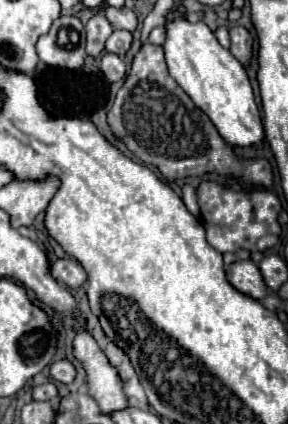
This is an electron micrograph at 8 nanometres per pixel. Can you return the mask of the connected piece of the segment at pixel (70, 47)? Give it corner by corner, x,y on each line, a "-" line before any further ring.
60,16
50,32
36,44
38,56
44,64
78,70
86,58
86,32
84,24
76,16

